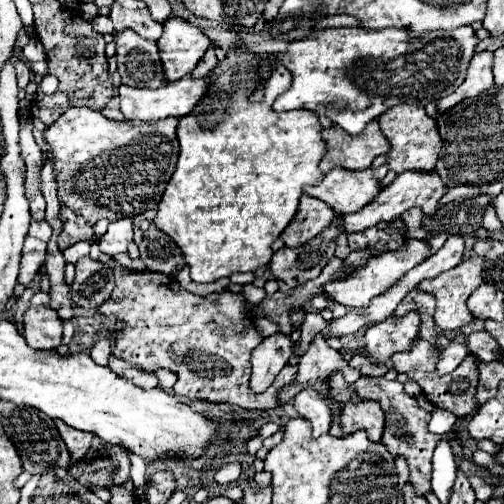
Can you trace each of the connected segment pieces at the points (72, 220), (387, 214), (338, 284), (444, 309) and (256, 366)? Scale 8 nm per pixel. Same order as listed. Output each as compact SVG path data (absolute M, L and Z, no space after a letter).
M62 208L62 222L64 222L64 230L58 238L60 250L64 250L80 240L94 238L94 230L86 224L86 220L82 216L74 214L70 208Z
M418 170L402 172L390 186L380 190L378 198L374 198L374 202L370 202L370 206L364 206L362 210L358 210L354 214L346 214L344 216L344 230L346 232L360 232L364 228L376 226L378 222L392 222L394 218L400 218L402 212L406 212L414 206L422 208L422 212L426 212L426 214L434 214L434 210L438 208L438 202L444 194L446 194L446 186L436 170L432 170L432 172L418 172Z
M406 240L402 244L402 248L392 250L392 252L384 252L378 258L372 258L366 266L358 268L356 272L352 272L346 280L336 280L336 282L328 282L324 286L324 292L330 294L336 302L344 304L344 306L352 306L352 308L366 308L372 298L384 294L386 290L390 290L396 282L402 280L402 276L416 268L420 262L424 262L430 256L430 244L426 240Z
M472 256L464 262L460 262L458 266L454 266L452 270L448 272L442 272L438 274L436 278L430 278L430 280L422 280L418 284L420 290L424 292L432 292L436 296L436 312L434 312L434 322L444 330L444 332L454 332L454 330L460 330L464 328L466 324L472 322L472 314L470 310L466 308L466 300L468 296L482 284L482 270L484 270L484 264L486 260L482 256Z
M272 334L264 338L250 356L252 362L252 378L250 388L254 392L264 392L276 378L276 374L288 364L292 354L292 340L286 334Z

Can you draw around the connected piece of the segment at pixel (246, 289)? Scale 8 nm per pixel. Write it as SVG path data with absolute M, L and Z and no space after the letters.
M253 284L243 286L242 293L247 301L253 305L258 305L267 296L263 288L255 287Z

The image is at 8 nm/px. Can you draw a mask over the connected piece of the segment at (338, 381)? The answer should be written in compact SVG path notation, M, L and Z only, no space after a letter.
M336 370L328 380L328 390L330 390L330 396L336 398L338 402L348 402L348 400L354 400L354 402L360 402L362 398L350 388L350 382L344 378L344 374L340 370Z

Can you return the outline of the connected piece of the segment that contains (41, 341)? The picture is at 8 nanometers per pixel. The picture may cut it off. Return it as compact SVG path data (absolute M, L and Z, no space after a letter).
M36 306L24 312L24 338L34 350L52 350L62 344L62 320L50 306Z

